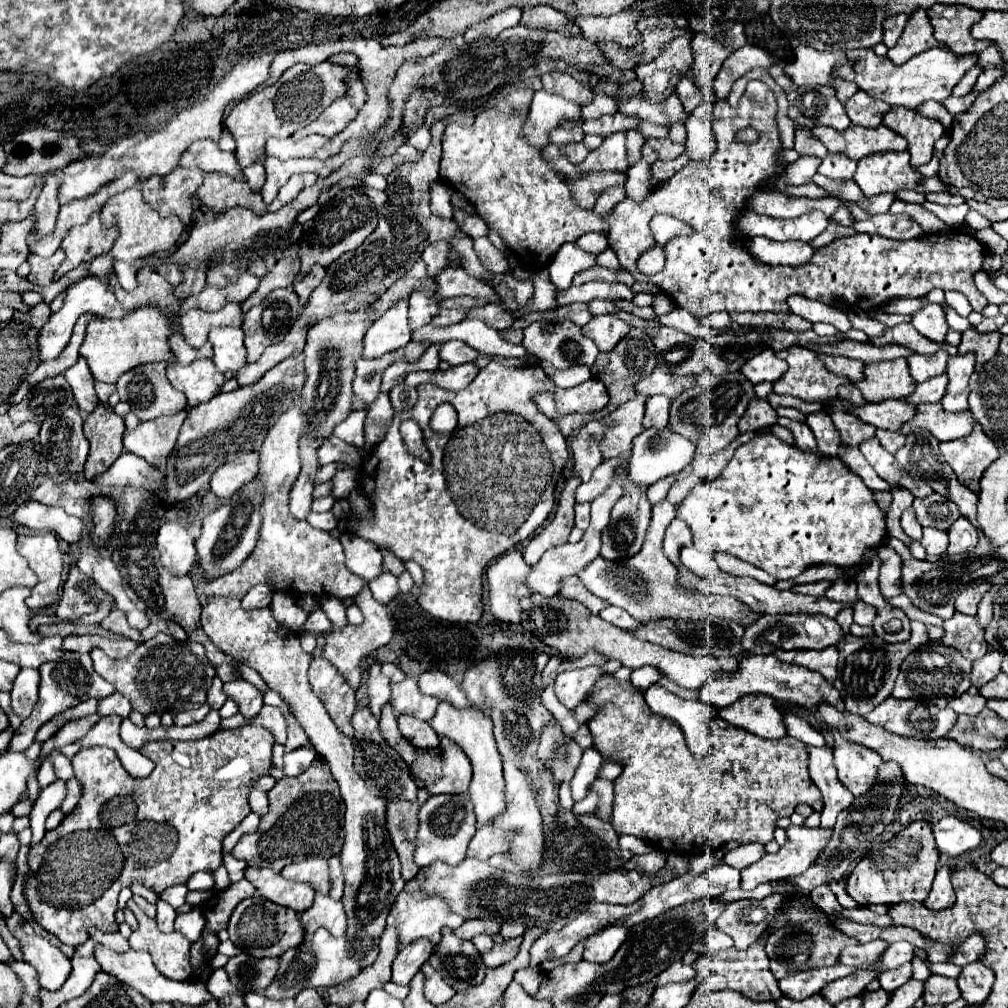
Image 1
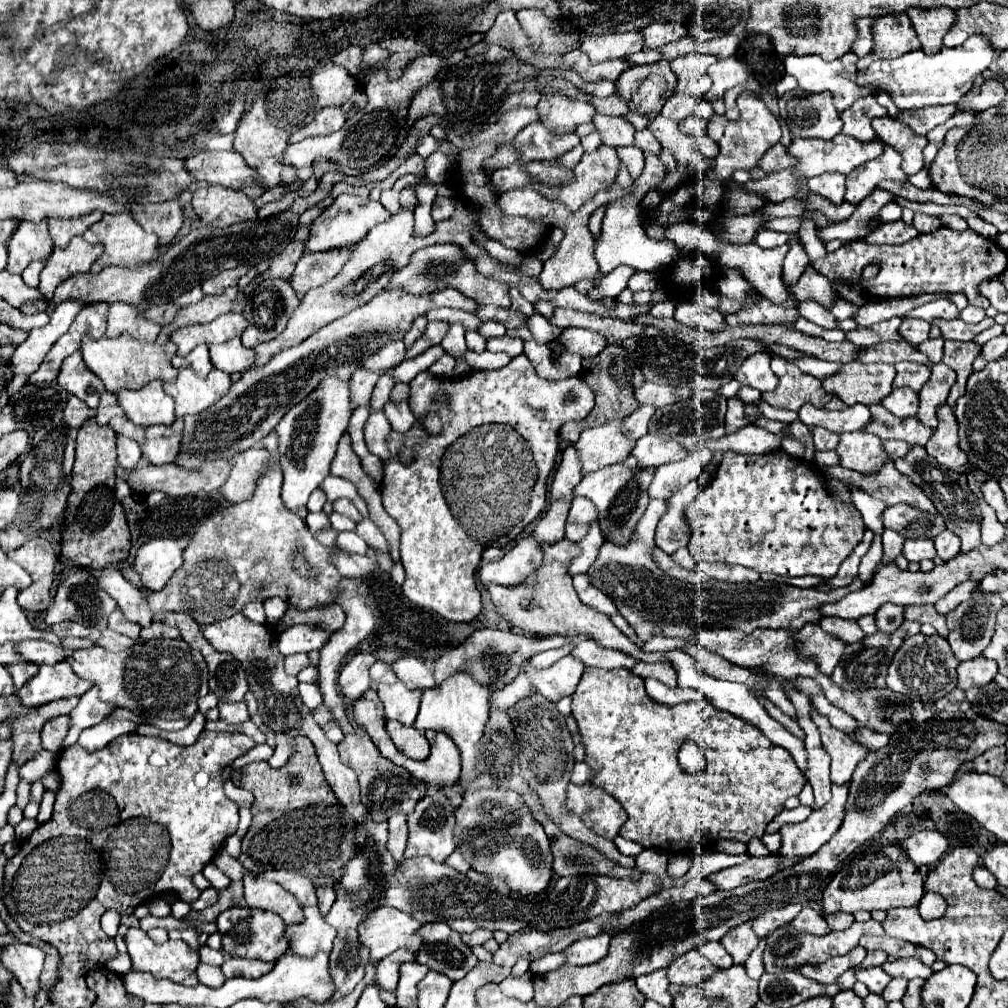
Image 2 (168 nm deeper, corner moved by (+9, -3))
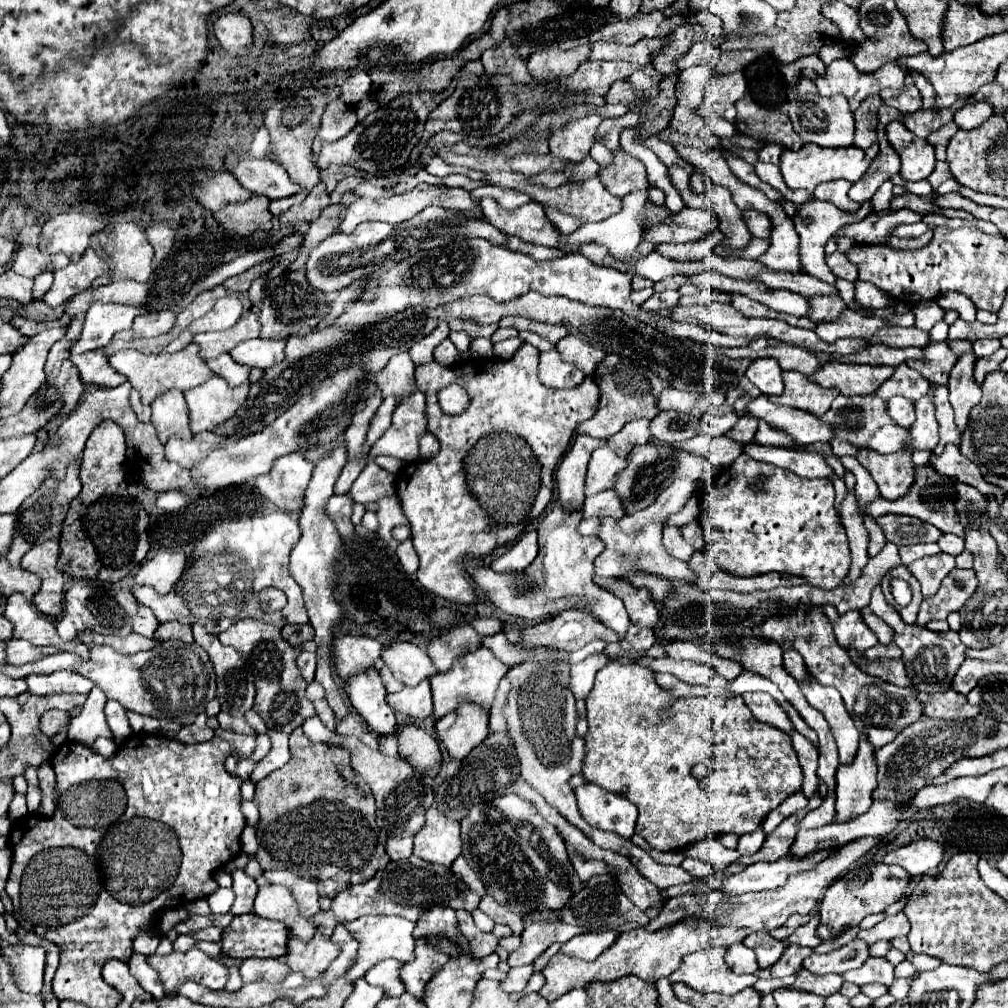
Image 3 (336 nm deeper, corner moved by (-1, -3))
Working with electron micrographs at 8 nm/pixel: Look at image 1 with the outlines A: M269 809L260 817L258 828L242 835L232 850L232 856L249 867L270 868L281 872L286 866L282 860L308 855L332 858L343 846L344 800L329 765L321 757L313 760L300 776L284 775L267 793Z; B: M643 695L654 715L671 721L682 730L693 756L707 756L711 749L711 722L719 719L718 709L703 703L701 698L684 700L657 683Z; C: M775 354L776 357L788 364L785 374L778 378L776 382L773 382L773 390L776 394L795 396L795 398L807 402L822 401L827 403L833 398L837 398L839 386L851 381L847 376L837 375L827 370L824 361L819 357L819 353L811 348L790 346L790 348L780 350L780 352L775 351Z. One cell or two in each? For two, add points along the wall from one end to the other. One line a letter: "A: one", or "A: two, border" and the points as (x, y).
A: one
B: one
C: one

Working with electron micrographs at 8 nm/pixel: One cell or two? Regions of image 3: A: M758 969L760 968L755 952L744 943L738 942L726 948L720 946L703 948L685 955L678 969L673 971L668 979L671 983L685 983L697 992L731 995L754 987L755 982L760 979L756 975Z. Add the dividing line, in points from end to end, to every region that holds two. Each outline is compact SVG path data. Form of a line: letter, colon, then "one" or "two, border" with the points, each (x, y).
A: two, border (725, 948), (723, 958), (730, 968), (736, 973), (755, 974)

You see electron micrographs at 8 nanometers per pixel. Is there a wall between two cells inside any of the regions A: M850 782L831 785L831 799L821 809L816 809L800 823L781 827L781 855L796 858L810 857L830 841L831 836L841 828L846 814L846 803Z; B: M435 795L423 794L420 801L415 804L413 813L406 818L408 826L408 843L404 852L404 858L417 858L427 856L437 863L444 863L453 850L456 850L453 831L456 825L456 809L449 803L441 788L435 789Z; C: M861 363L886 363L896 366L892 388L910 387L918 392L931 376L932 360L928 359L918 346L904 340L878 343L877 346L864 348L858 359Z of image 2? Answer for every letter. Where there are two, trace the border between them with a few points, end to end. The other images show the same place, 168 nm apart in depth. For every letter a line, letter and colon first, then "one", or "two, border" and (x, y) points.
A: one
B: one
C: two, border (896, 365), (900, 361), (910, 361), (930, 368)

